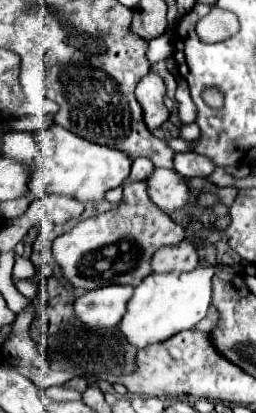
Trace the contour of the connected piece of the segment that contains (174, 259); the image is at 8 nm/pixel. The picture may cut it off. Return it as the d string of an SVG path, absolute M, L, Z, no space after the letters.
M181 241L175 247L161 247L153 255L153 273L169 271L191 271L197 267L197 249L191 241Z

